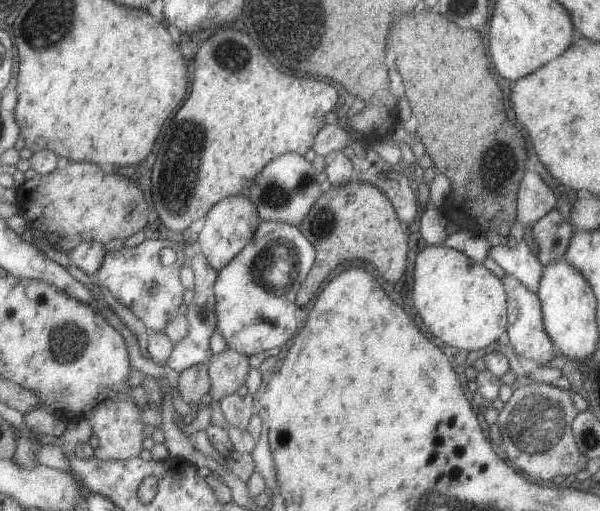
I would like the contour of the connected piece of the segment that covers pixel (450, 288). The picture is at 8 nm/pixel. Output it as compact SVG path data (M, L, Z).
M429 244L417 253L413 276L413 307L425 328L445 345L466 352L479 350L495 342L505 330L506 300L500 277L490 273L483 263L472 261L452 248Z

